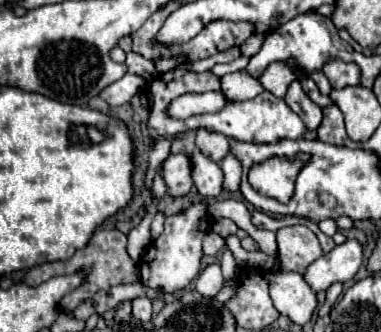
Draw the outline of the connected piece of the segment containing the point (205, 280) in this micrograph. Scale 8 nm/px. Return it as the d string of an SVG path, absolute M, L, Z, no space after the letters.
M210 264L204 268L204 272L196 278L196 284L194 288L202 294L202 296L216 296L222 288L222 270L220 270L220 264Z

